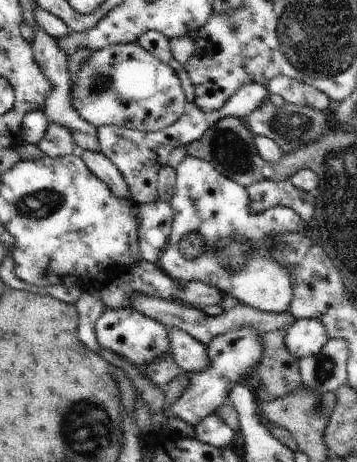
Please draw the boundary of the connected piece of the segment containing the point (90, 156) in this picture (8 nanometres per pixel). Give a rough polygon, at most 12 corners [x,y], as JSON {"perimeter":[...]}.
{"perimeter":[[78,151],[90,172],[131,199],[123,173],[101,151]]}

